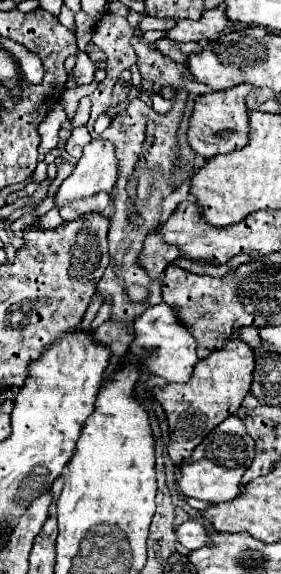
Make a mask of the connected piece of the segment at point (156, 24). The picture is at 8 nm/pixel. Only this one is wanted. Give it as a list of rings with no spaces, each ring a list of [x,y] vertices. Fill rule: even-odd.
[[[143,16],[143,22],[139,24],[141,32],[147,32],[147,30],[169,30],[169,28],[175,28],[175,20],[161,20],[161,18]]]

